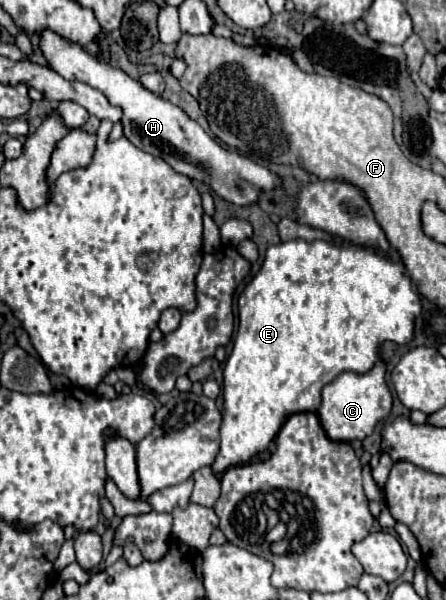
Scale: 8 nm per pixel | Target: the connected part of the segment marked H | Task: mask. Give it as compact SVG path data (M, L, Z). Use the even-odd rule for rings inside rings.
M41 30L37 46L43 52L47 64L65 80L85 82L91 88L101 90L113 106L123 108L121 122L125 128L125 136L137 148L163 158L175 172L207 184L215 194L219 194L227 202L247 206L255 202L263 190L273 190L279 184L279 178L271 170L239 154L237 150L221 146L179 106L149 92L141 86L141 82L129 78L123 70L117 70L107 62L93 58L93 54L89 54L81 44L69 42L67 38L61 38L51 30Z

